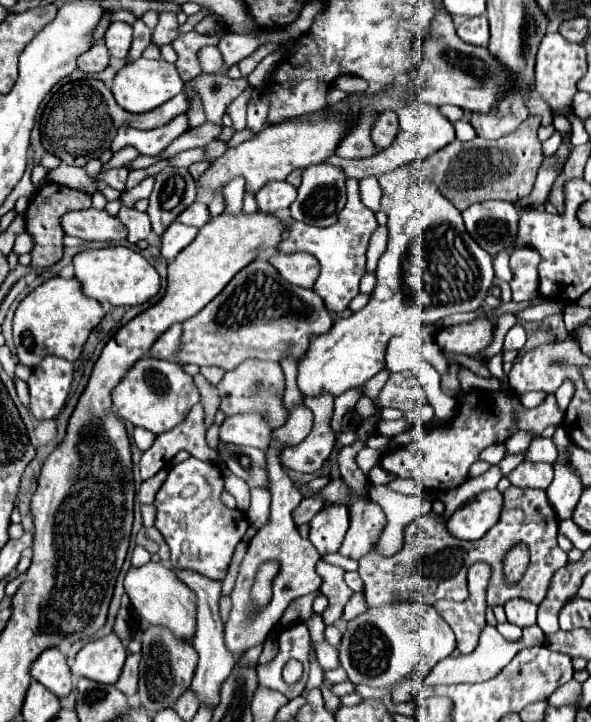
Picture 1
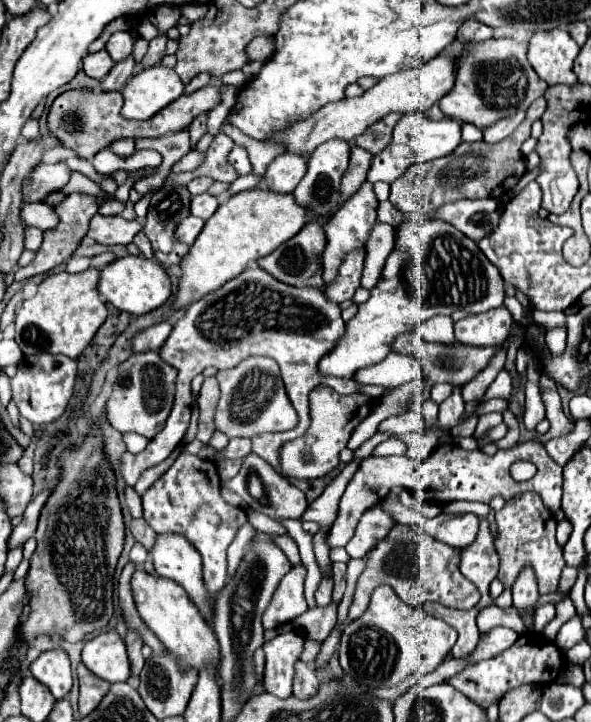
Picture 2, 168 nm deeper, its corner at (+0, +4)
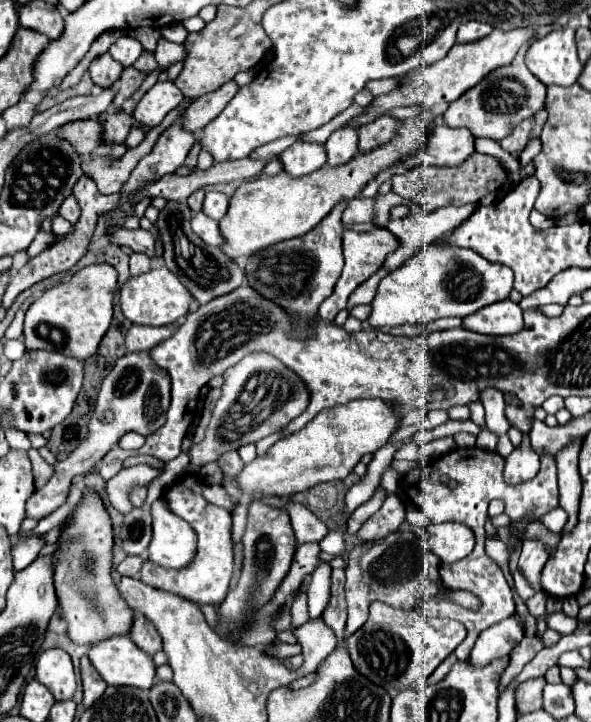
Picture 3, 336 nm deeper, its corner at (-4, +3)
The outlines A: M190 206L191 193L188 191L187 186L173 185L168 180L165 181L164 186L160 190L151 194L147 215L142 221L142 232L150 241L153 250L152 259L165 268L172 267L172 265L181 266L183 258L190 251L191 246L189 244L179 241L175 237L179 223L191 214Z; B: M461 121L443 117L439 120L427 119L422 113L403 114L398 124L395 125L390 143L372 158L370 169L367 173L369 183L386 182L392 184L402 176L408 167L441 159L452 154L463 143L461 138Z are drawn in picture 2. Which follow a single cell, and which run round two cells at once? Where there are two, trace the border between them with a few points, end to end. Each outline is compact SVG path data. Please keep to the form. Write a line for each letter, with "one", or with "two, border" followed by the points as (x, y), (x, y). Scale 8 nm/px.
A: one
B: one

